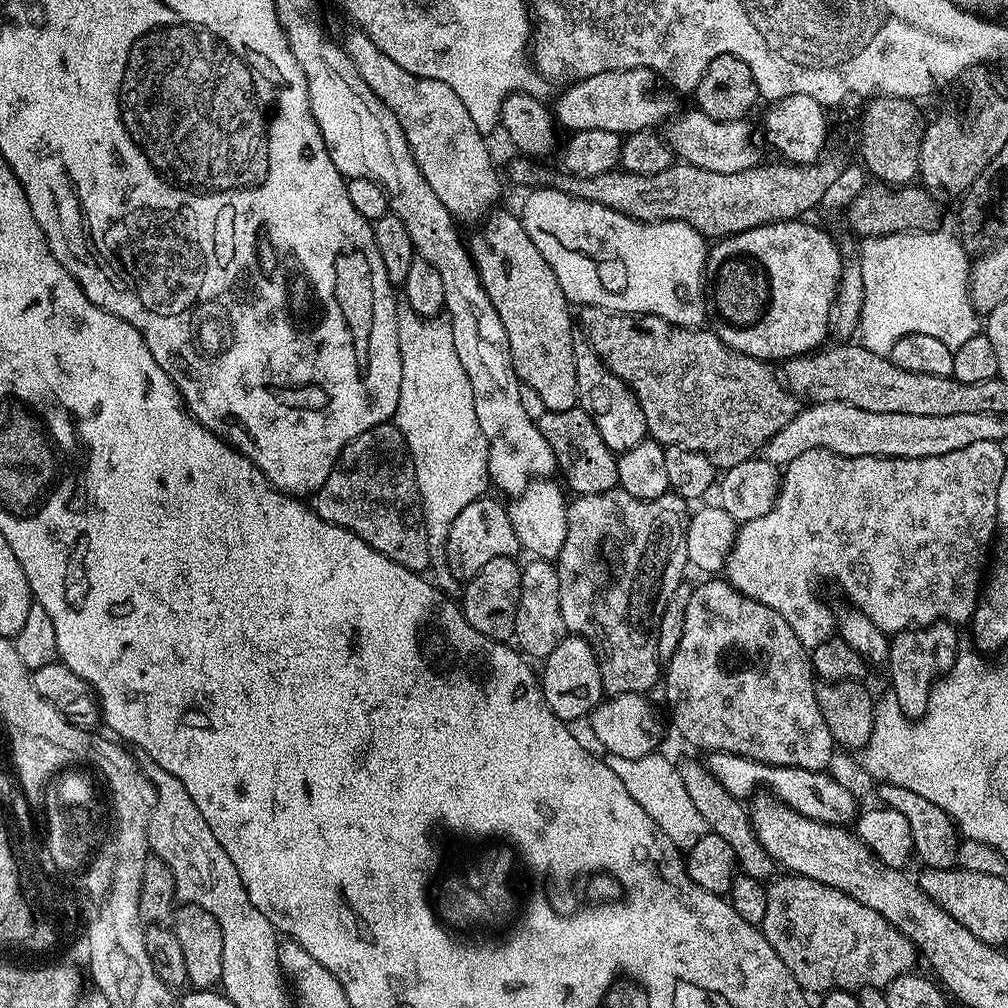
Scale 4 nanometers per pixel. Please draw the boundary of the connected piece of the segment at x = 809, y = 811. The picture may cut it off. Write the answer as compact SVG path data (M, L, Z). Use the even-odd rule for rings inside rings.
M713 752L707 759L708 772L730 794L735 796L748 798L757 790L764 789L775 796L781 804L790 806L798 814L802 814L814 822L848 826L857 819L858 807L856 808L855 794L842 781L828 776L827 771L815 772L814 770L802 770L801 768L775 768L772 764L763 764L757 760L751 760L745 756L730 754L729 752Z

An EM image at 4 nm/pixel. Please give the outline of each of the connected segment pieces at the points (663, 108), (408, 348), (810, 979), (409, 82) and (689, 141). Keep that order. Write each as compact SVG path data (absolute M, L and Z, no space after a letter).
M610 68L592 76L577 79L554 104L554 119L569 133L582 130L610 130L627 134L655 129L673 115L672 100L652 92L654 74L648 68Z
M404 306L399 309L398 338L402 354L402 386L398 390L398 406L394 423L396 429L406 438L408 455L414 466L414 474L420 491L422 514L426 526L429 557L443 557L446 552L450 526L470 502L481 499L490 488L488 479L488 443L482 426L478 426L478 414L474 414L474 390L470 390L470 378L458 362L454 350L454 330L443 316L420 316L414 309Z
M795 874L777 875L767 889L766 916L758 927L764 933L766 942L774 946L774 954L782 958L786 970L794 974L805 993L823 994L833 989L854 993L862 988L885 989L894 978L904 976L917 967L918 949L910 942L910 938L890 926L890 922L878 914L878 910L862 906L862 902L850 898L850 894L842 894L842 890L834 890L834 886L826 886Z
M351 31L342 37L346 54L354 62L362 82L366 82L388 107L390 114L398 118L398 126L402 126L402 134L406 134L406 142L414 154L414 162L418 162L422 178L430 182L430 190L438 194L442 206L446 206L457 221L483 221L497 207L500 176L496 173L492 152L484 141L485 133L474 126L474 118L470 118L470 110L462 106L462 98L458 98L446 82L402 70L398 62L390 62L390 58L386 58L386 54L370 42L365 32Z
M691 111L681 116L673 115L662 128L662 139L677 161L693 164L702 170L714 170L718 174L738 174L738 170L754 168L761 163L762 156L756 149L756 140L747 119L715 120L702 111Z

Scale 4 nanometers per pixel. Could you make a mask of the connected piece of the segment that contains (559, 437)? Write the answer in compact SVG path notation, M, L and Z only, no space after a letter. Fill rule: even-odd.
M578 406L570 410L548 411L542 414L538 423L540 433L544 435L546 442L550 442L559 475L564 475L563 483L568 483L576 496L602 494L619 485L617 453L612 452L606 442L602 442L602 434L598 434L598 426L594 426L590 414L586 414Z

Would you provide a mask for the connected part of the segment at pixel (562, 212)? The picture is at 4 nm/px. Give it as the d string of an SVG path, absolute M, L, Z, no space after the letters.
M540 186L524 200L524 205L518 208L518 215L524 224L526 234L530 234L530 242L538 246L538 254L550 262L550 270L554 270L554 278L558 278L558 286L566 294L566 298L573 305L590 308L605 308L608 312L622 312L630 316L657 316L666 322L676 324L680 328L699 328L706 320L706 281L704 278L704 263L708 261L709 241L694 226L677 220L663 220L662 222L642 222L622 214L618 210L610 210L601 204L586 202L582 198L574 198L565 192L559 192L551 186Z

